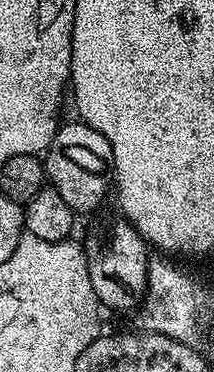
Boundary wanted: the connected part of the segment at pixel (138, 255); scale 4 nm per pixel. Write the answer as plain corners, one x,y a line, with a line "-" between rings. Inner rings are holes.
119,221
110,231
107,239
94,235
85,240
88,273
92,277
92,289
103,308
111,307
114,311
130,311
142,306
146,289
150,285
148,265
152,258
151,248
146,239
132,224

